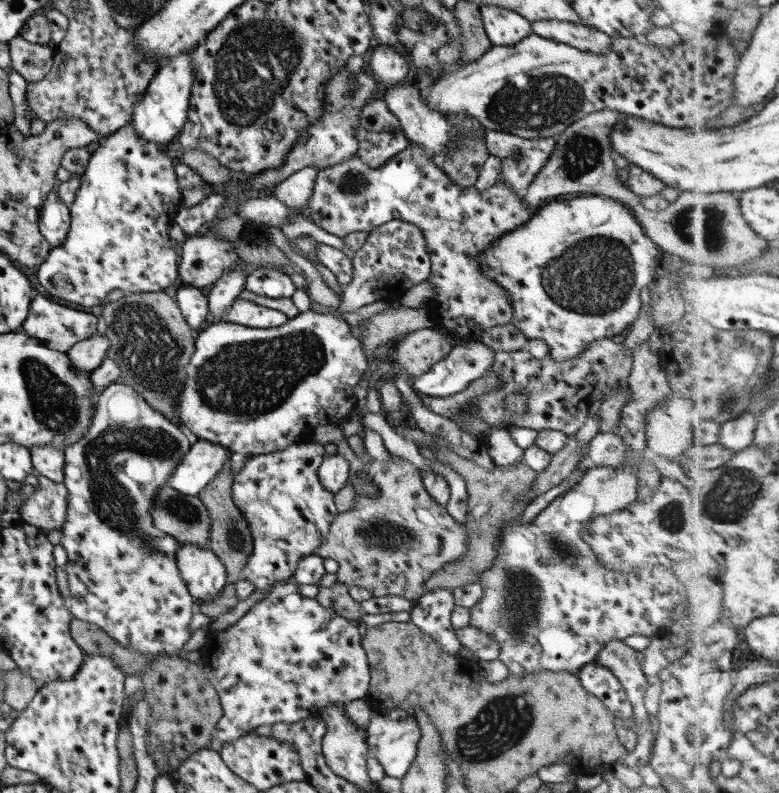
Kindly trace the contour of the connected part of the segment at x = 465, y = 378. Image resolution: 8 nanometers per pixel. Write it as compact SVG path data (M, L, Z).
M465 340L459 346L453 346L444 358L430 366L428 371L414 377L412 390L417 394L426 394L433 398L445 398L452 394L461 392L467 385L481 378L490 370L494 363L493 352L479 340Z

